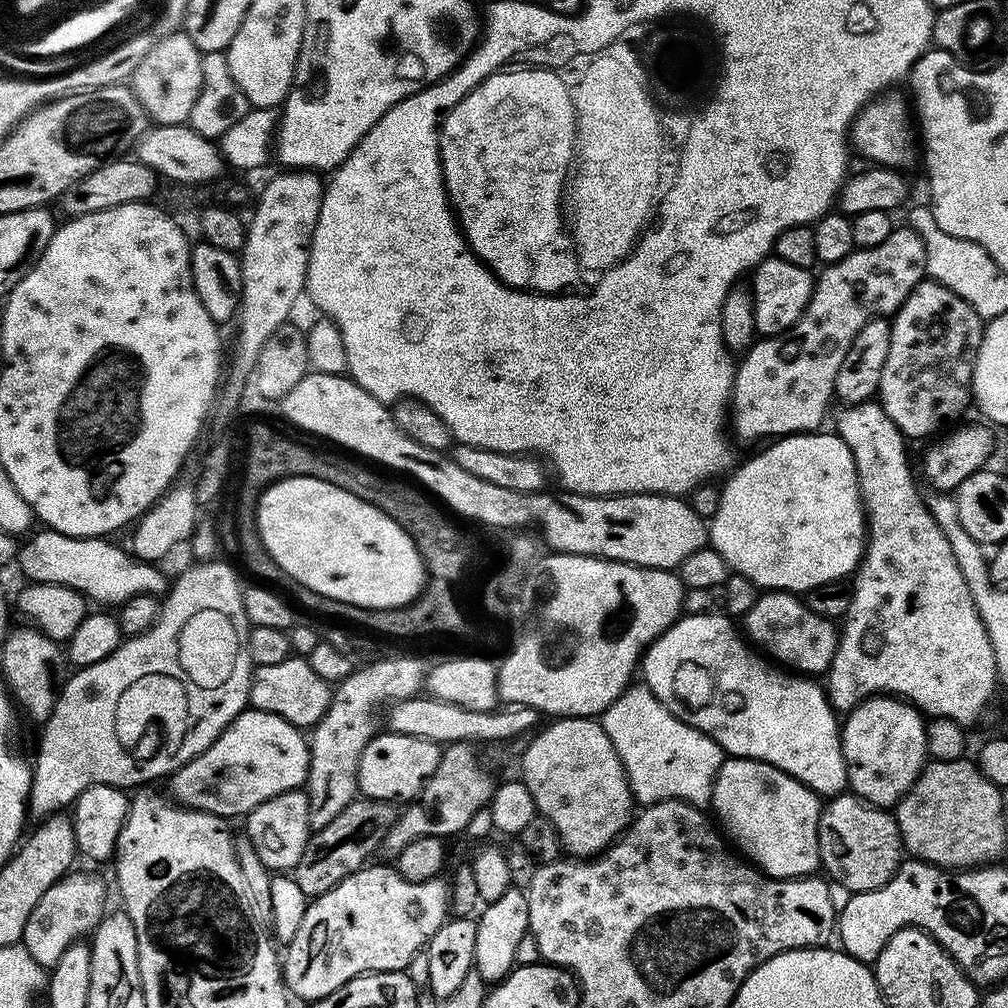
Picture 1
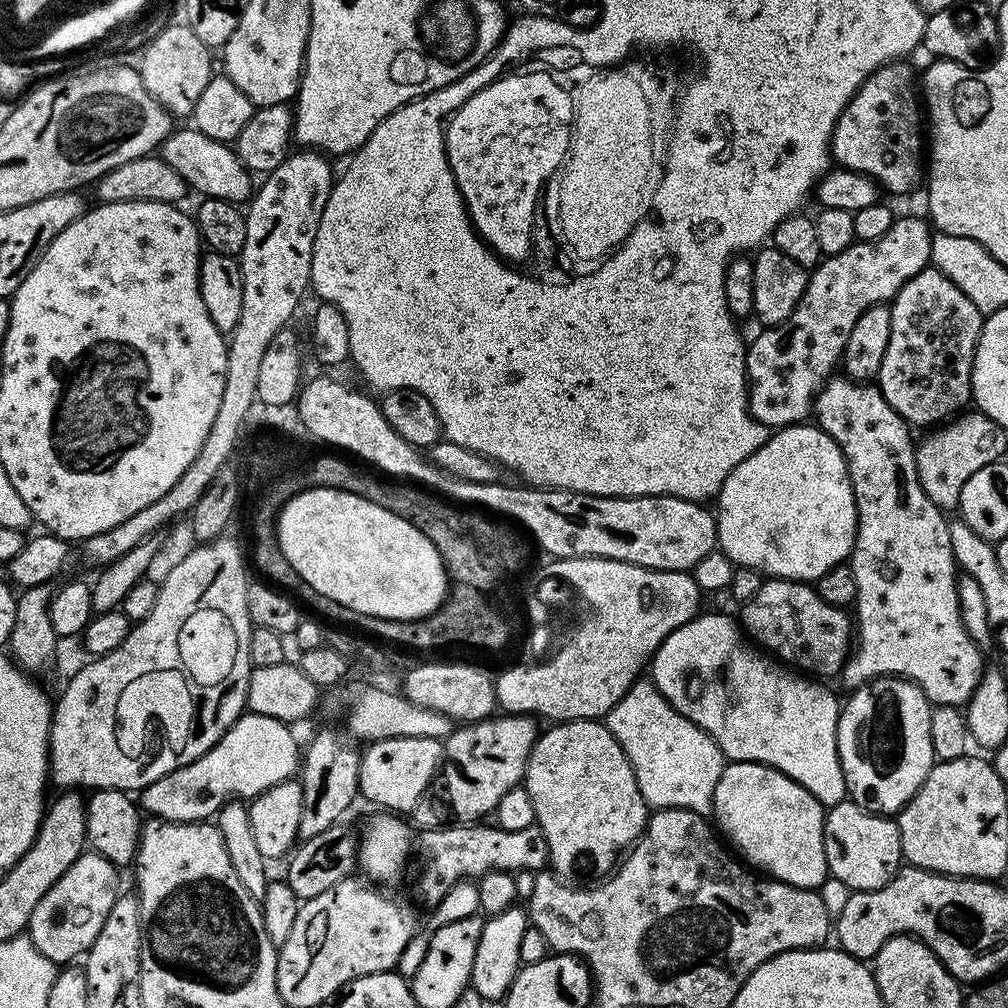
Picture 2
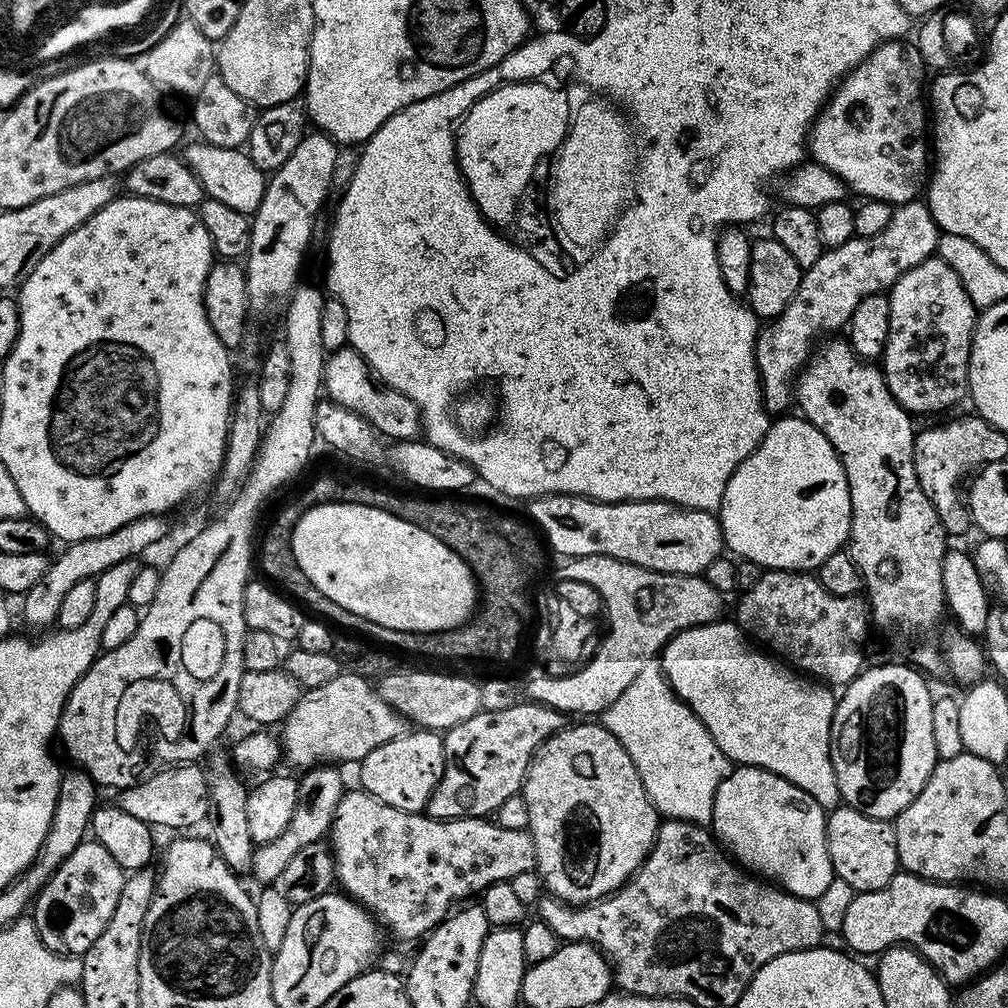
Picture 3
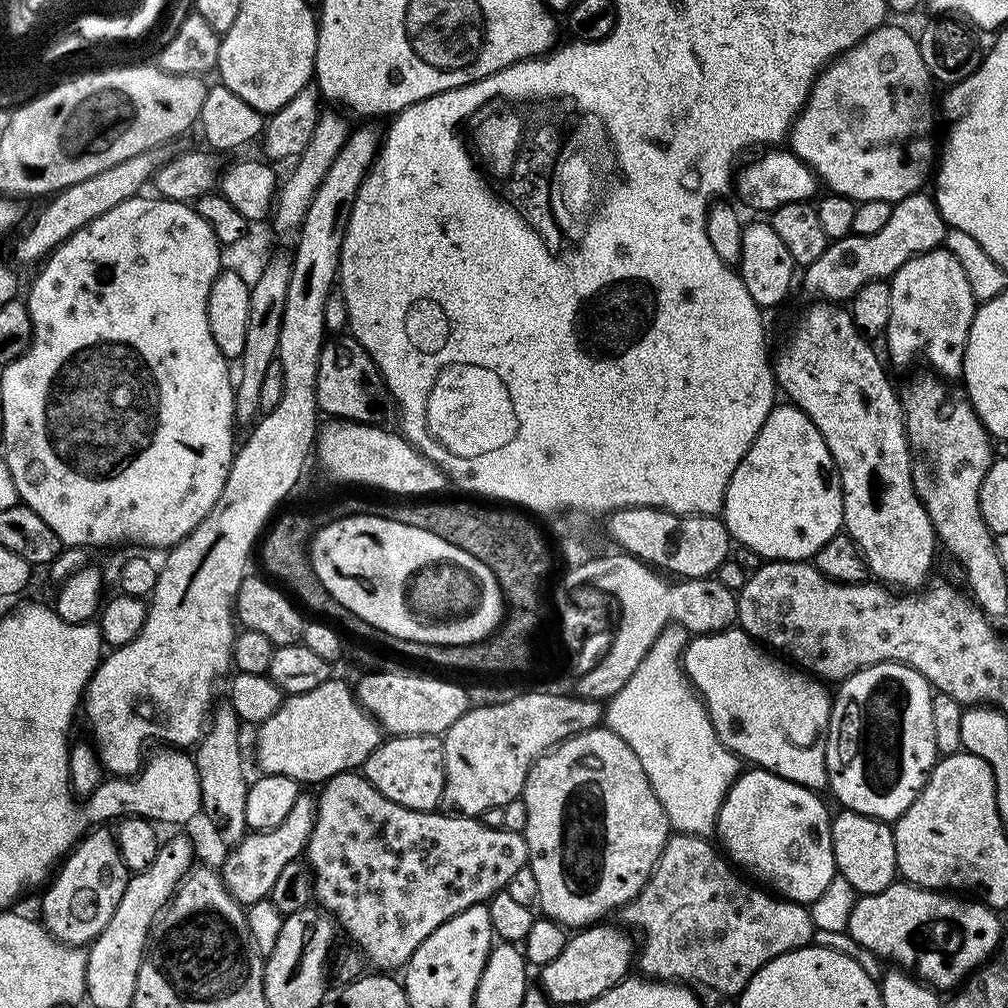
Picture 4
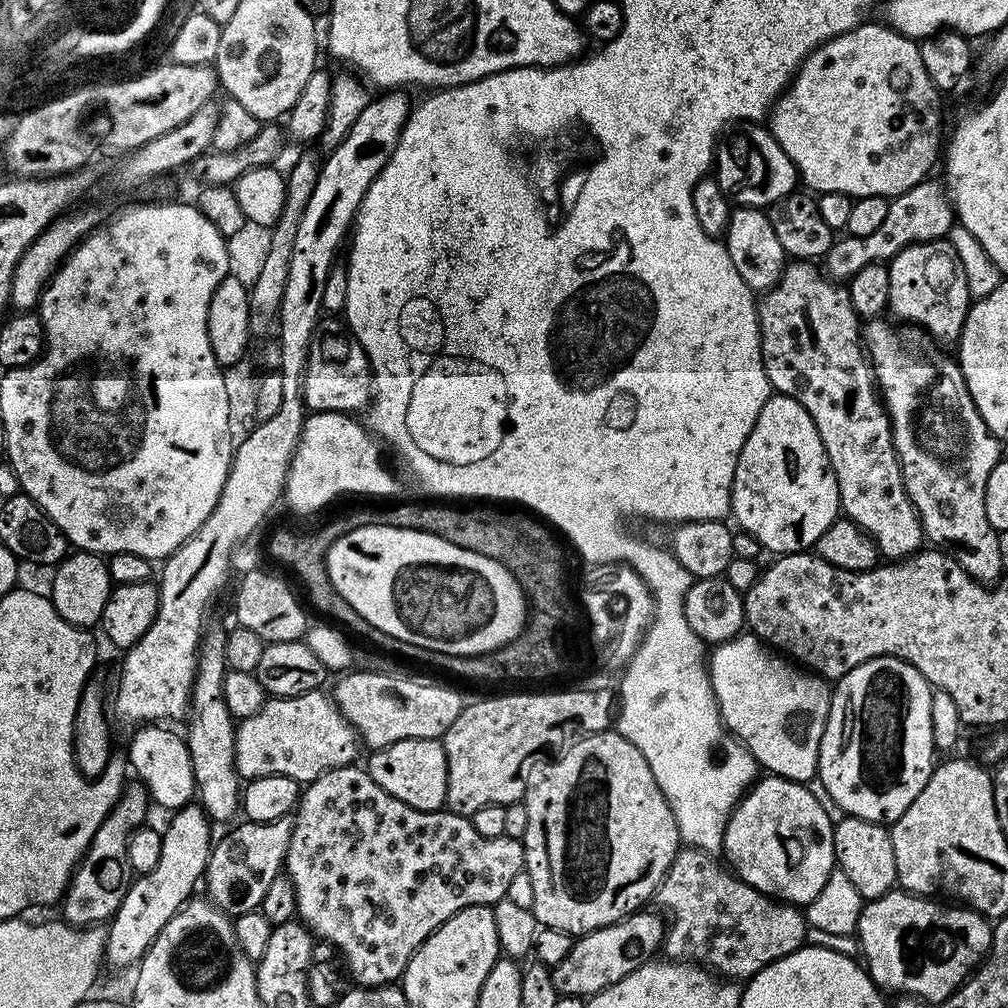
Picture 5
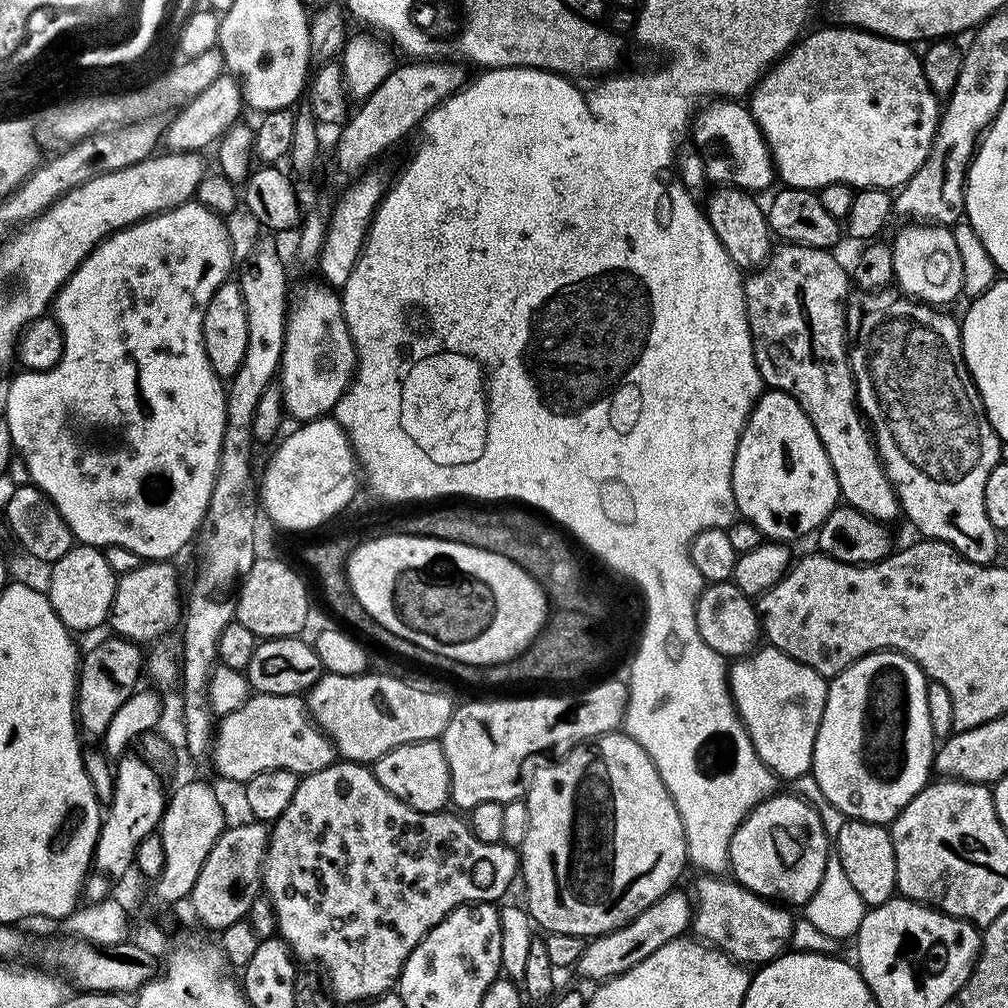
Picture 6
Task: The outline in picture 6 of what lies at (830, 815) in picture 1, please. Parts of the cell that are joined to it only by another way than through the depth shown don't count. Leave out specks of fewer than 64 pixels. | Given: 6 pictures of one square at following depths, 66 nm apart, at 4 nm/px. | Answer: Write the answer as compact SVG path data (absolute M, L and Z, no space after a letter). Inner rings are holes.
M845 819L842 830L838 830L834 838L834 850L842 862L848 881L854 886L854 890L858 890L865 905L875 906L893 899L896 892L896 855L892 833L885 825Z

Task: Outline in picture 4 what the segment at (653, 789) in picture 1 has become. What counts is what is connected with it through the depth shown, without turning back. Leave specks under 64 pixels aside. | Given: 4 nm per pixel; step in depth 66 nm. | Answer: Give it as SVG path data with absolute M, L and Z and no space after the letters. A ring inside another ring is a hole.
M679 626L666 627L662 634L658 634L646 658L638 662L638 670L634 670L630 682L626 682L626 686L622 686L622 690L607 701L606 726L618 734L618 738L622 738L634 754L638 754L642 770L646 770L646 778L650 778L650 786L666 810L669 825L676 832L708 838L716 831L719 808L742 772L742 761L720 741L704 708L704 701L684 675L682 657L689 639L690 633Z

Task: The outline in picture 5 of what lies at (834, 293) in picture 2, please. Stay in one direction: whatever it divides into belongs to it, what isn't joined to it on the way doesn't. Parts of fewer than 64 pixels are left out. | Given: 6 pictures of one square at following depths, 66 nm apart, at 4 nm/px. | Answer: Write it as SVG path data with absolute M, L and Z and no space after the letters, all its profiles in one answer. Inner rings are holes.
M926 178L918 186L889 199L886 219L882 221L882 226L878 226L878 230L874 230L874 234L845 235L844 240L837 239L827 256L823 257L822 264L833 280L847 282L866 266L891 261L906 246L945 239L953 227L954 209L945 185L935 184L932 178Z

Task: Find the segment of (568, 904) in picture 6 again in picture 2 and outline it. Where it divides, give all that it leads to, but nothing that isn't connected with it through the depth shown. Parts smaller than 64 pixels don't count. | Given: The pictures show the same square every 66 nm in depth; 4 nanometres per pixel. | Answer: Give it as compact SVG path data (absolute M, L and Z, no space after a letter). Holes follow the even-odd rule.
M569 720L553 723L549 728L552 728L549 732L541 731L537 735L522 781L522 787L534 802L536 824L546 838L548 864L551 871L565 882L584 882L587 876L603 878L615 869L622 853L644 833L650 805L642 798L636 771L607 723L600 720Z

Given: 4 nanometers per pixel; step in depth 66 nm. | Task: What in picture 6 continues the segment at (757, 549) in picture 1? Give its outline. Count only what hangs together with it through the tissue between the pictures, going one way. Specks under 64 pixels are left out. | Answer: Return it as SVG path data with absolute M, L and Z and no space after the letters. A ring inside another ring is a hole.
M764 390L756 399L756 405L748 416L748 424L740 435L738 450L734 454L732 489L737 513L758 526L762 535L772 542L793 542L799 536L811 537L841 503L838 478L834 478L834 466L830 466L830 458L826 458L826 450L814 431L810 418L806 418L802 406L794 402L789 392Z

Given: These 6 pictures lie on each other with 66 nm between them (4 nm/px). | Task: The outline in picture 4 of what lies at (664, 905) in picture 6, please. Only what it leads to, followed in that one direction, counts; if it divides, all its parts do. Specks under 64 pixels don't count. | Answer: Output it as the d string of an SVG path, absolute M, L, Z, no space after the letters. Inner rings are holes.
M597 922L587 928L573 931L566 946L554 962L539 969L538 986L548 995L553 1005L580 1004L587 1006L594 998L606 994L634 968L634 940L623 927L615 928L612 922Z

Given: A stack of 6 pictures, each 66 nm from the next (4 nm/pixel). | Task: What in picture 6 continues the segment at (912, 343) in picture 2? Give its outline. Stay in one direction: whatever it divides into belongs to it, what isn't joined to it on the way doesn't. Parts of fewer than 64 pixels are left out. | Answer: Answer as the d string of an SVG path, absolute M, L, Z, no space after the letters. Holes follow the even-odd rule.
M908 222L891 241L894 254L895 287L909 300L919 300L921 304L948 306L961 299L962 257L958 254L958 242L954 242L952 228L943 224L922 224Z

